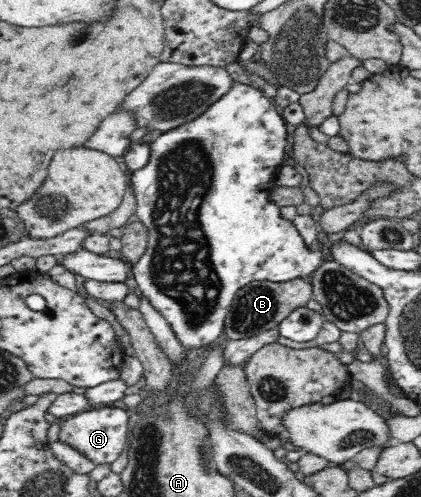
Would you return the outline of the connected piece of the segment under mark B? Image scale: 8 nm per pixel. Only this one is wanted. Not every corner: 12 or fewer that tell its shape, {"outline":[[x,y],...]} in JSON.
{"outline":[[251,282],[234,296],[223,332],[248,339],[313,298],[311,283]]}

